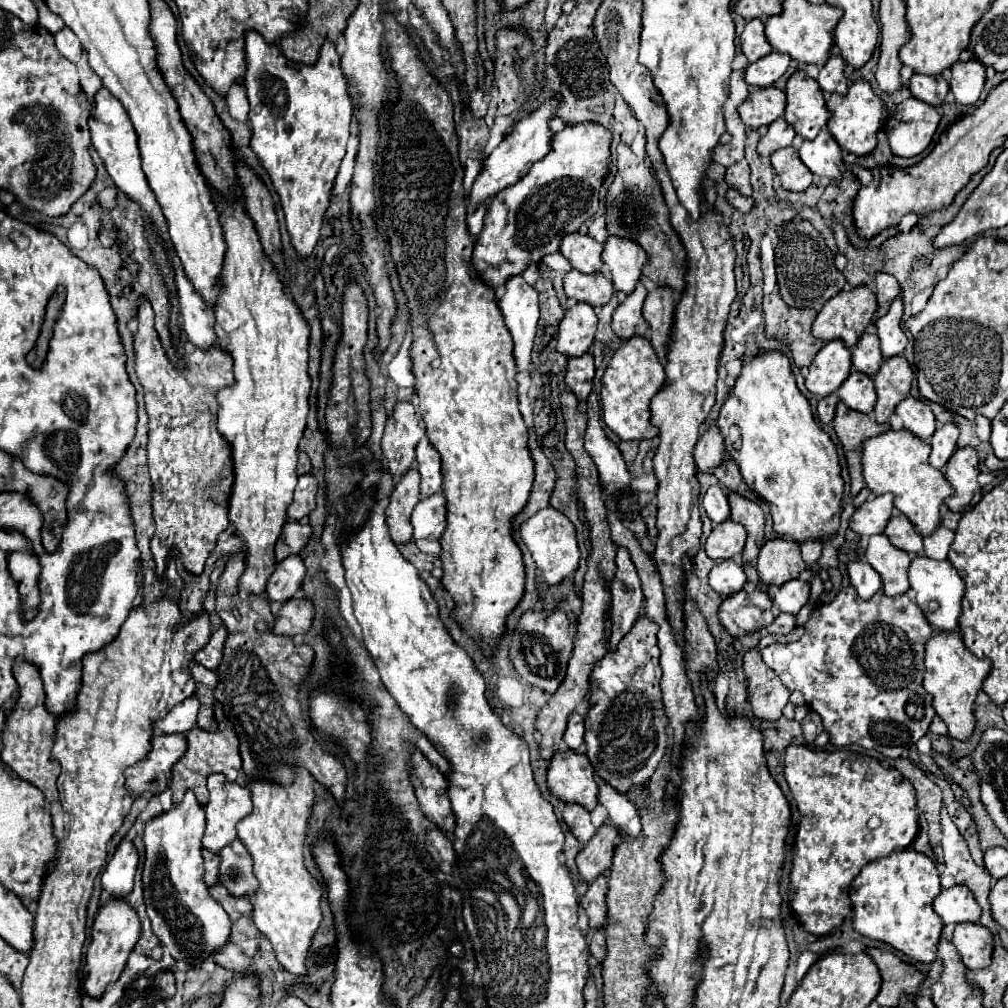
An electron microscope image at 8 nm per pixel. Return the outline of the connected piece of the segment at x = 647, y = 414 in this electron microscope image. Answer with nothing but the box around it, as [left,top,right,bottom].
[601,337,665,441]

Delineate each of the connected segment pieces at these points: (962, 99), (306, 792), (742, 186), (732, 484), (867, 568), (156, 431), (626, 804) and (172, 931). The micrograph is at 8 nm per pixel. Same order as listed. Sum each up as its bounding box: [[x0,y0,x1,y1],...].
[[951,59,985,105],[237,769,321,975],[725,161,751,195],[715,459,743,493],[847,561,881,599],[135,301,233,579],[599,783,641,837],[145,791,231,967]]

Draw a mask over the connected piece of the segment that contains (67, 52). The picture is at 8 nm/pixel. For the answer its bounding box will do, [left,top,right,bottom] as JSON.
[55,27,83,63]

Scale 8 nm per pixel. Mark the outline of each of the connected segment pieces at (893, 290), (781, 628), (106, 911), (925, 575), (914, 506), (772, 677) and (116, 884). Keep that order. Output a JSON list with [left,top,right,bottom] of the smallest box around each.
[[873,273,901,325],[765,613,795,635],[83,899,141,999],[909,557,965,631],[863,431,953,537],[743,649,790,721],[103,839,139,897]]

